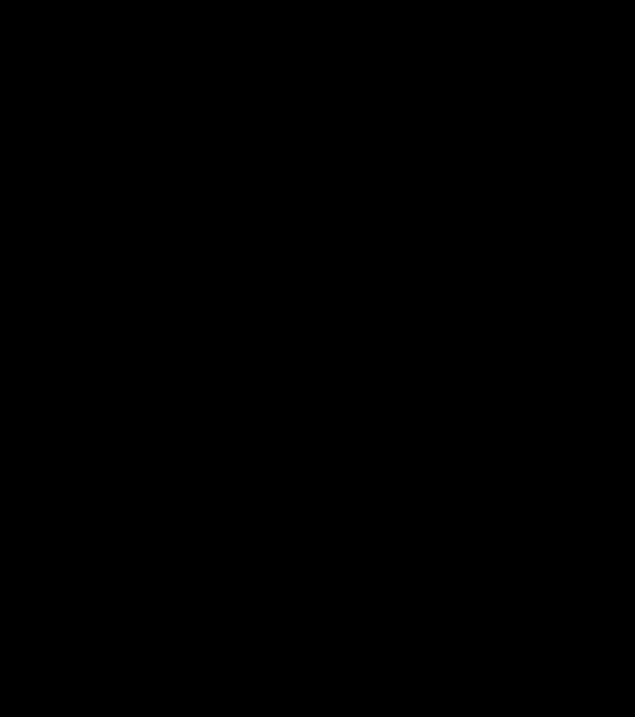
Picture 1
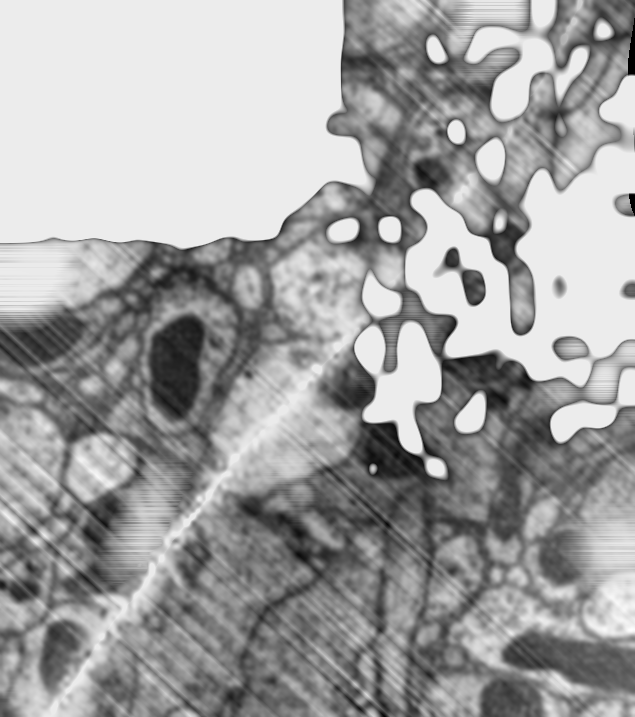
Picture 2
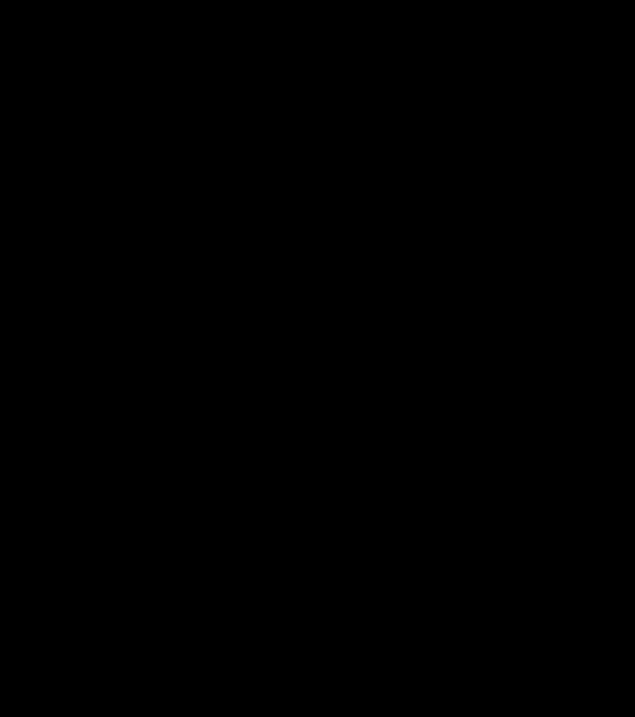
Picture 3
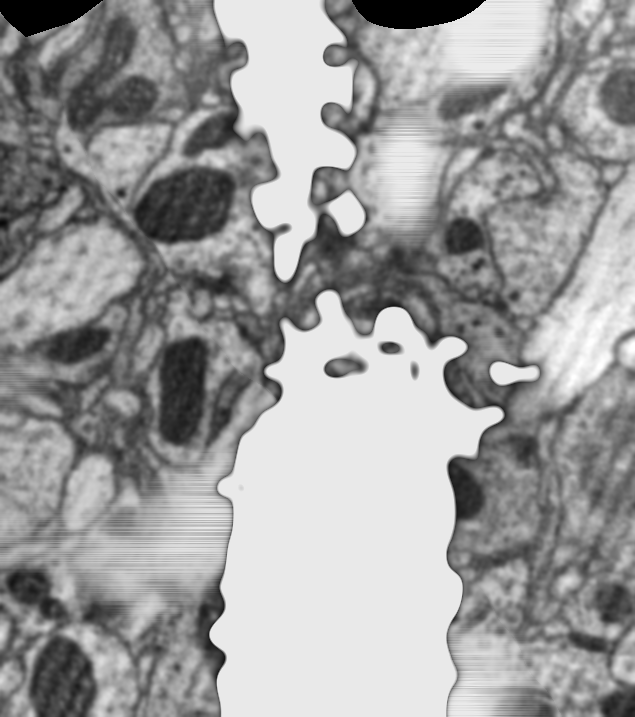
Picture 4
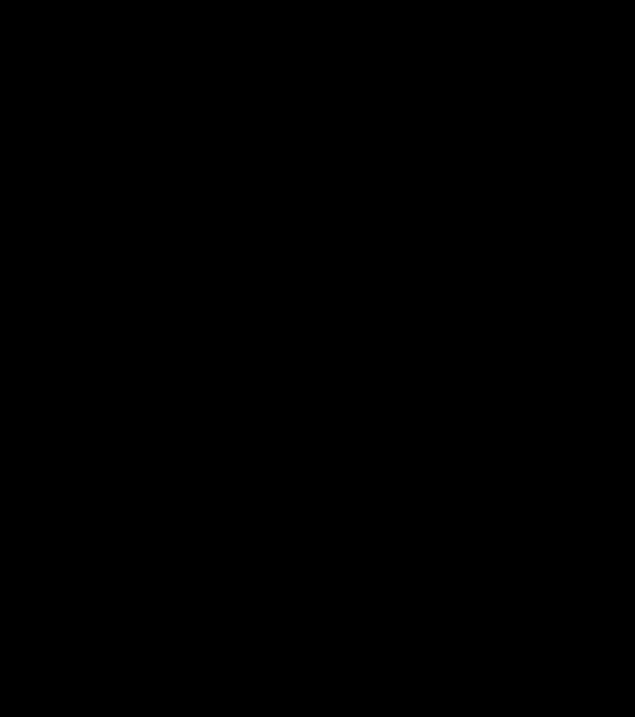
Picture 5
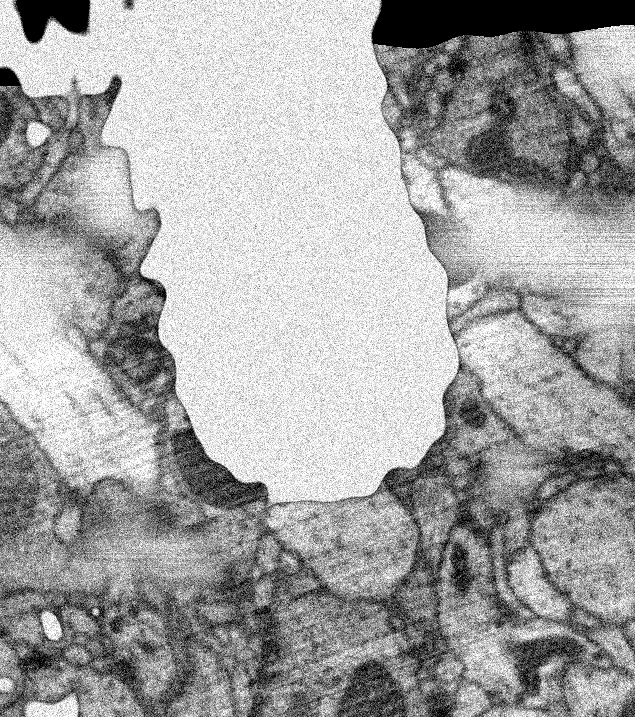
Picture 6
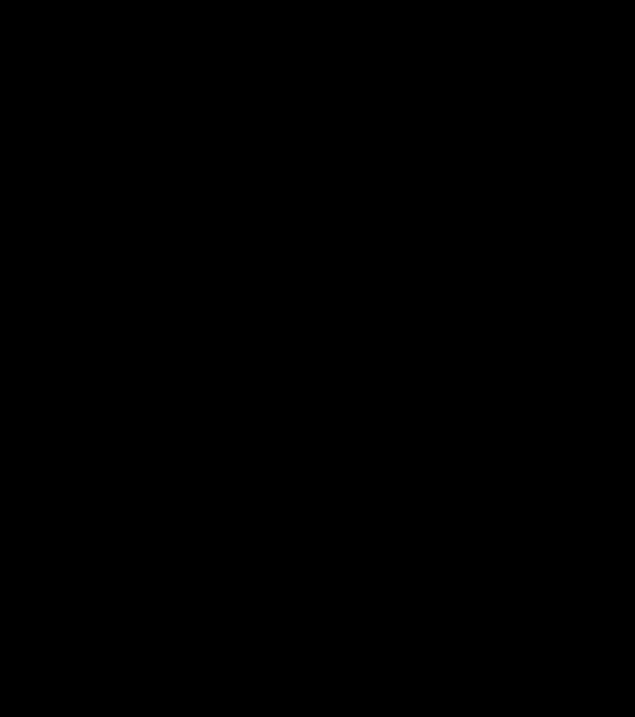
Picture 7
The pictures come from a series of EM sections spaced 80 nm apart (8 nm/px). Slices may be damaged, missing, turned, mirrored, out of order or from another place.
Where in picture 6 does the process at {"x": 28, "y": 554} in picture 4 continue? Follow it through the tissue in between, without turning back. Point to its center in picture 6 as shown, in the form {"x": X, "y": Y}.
{"x": 611, "y": 639}

